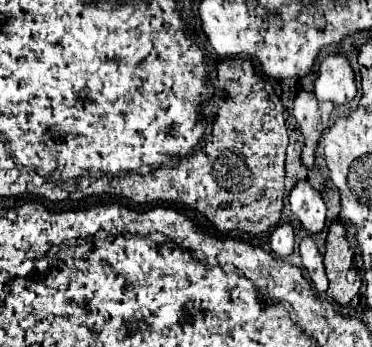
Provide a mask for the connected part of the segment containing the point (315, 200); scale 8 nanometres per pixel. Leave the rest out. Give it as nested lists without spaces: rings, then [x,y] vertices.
[[[297,181],[293,185],[289,191],[289,205],[309,235],[325,229],[325,203],[319,191],[313,189],[307,181]]]

